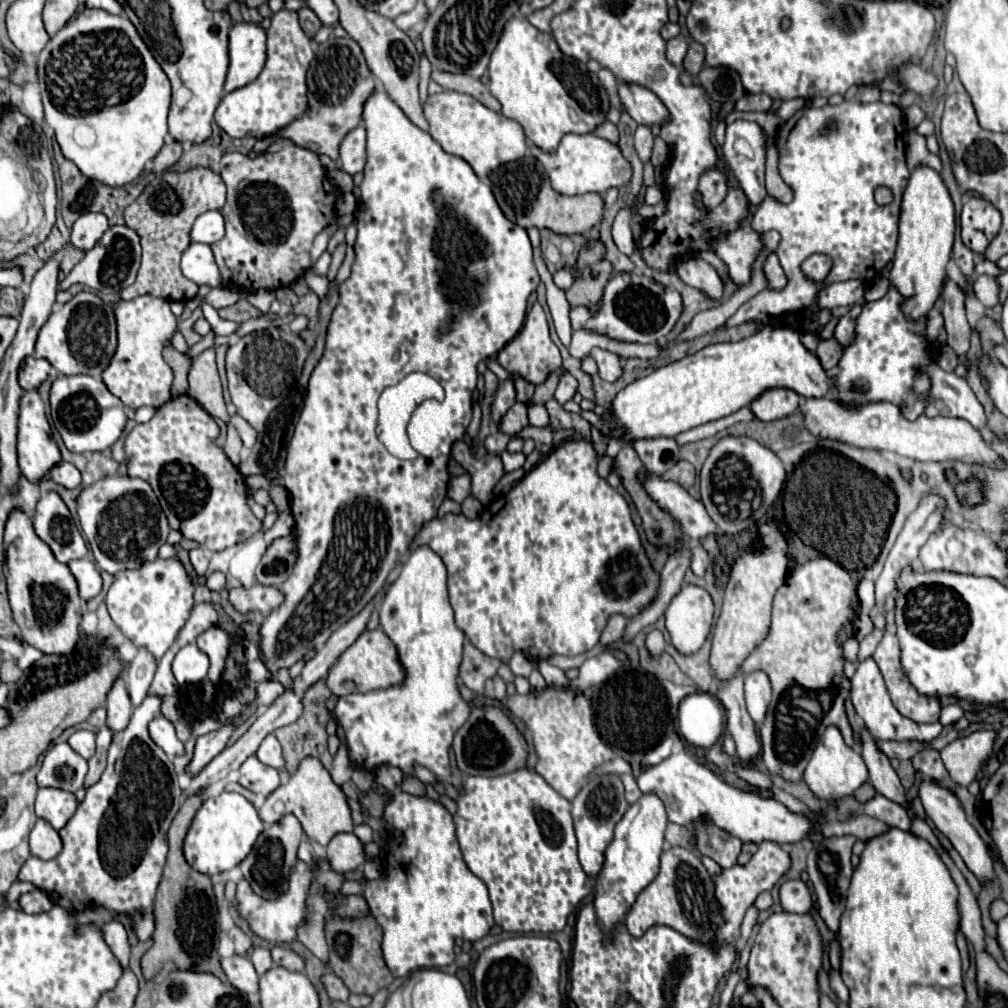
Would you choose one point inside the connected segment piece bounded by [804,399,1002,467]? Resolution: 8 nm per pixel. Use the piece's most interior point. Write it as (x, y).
(879, 426)

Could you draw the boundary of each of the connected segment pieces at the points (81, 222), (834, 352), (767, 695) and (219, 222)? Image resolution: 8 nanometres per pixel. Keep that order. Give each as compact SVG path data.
M84 213L76 219L72 225L70 241L82 251L92 249L96 241L102 237L102 233L108 229L108 219L104 213Z
M828 339L828 341L818 343L816 357L820 359L820 365L824 371L830 371L832 367L836 367L836 363L840 359L840 349L842 349L842 345L836 339Z
M750 673L744 677L744 695L746 695L746 707L750 717L754 719L756 725L760 725L766 717L770 699L772 699L772 689L766 673Z
M208 211L208 213L202 213L194 227L192 227L192 233L190 233L192 241L196 243L216 243L224 237L224 217L220 211Z

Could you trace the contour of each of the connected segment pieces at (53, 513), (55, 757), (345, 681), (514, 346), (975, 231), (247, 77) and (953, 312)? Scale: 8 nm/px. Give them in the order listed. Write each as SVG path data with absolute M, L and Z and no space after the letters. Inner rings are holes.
M48 491L40 497L34 515L36 535L52 549L60 563L86 557L86 541L82 539L66 503L56 491Z
M56 743L42 761L38 771L38 787L58 787L76 791L84 785L88 761L80 757L68 743Z
M378 627L374 631L364 631L330 667L326 675L328 689L336 695L350 695L350 693L368 693L374 689L384 689L388 685L396 685L404 679L404 671L400 669L400 661L396 661L396 649L392 641L384 635Z
M534 303L532 309L526 315L524 327L520 329L520 333L498 353L498 363L510 371L512 375L518 375L526 381L530 381L532 385L540 385L546 381L546 377L554 371L562 367L562 359L560 359L560 351L558 347L552 343L550 333L548 333L548 321L546 321L546 313L540 307L540 303Z
M970 197L960 213L962 241L974 253L984 255L1002 225L1000 211L986 199Z
M236 23L230 29L230 69L224 91L234 91L258 77L266 63L266 33L256 23Z
M948 277L942 287L942 299L944 299L942 315L944 315L946 333L948 333L948 345L962 359L970 347L970 325L964 313L964 293L958 287L958 283L954 283Z

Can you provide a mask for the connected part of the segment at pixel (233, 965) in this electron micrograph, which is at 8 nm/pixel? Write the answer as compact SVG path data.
M234 955L230 959L222 959L222 969L224 969L228 981L240 993L258 993L258 973L246 957Z

